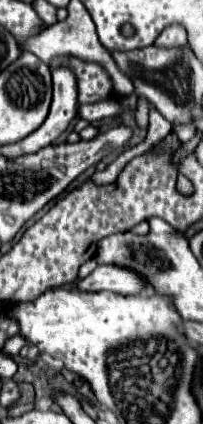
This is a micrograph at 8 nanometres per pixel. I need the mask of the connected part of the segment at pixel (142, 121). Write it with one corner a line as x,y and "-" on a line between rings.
138,97
138,111
136,111
136,125
140,129
146,129
148,125
148,101
144,97

